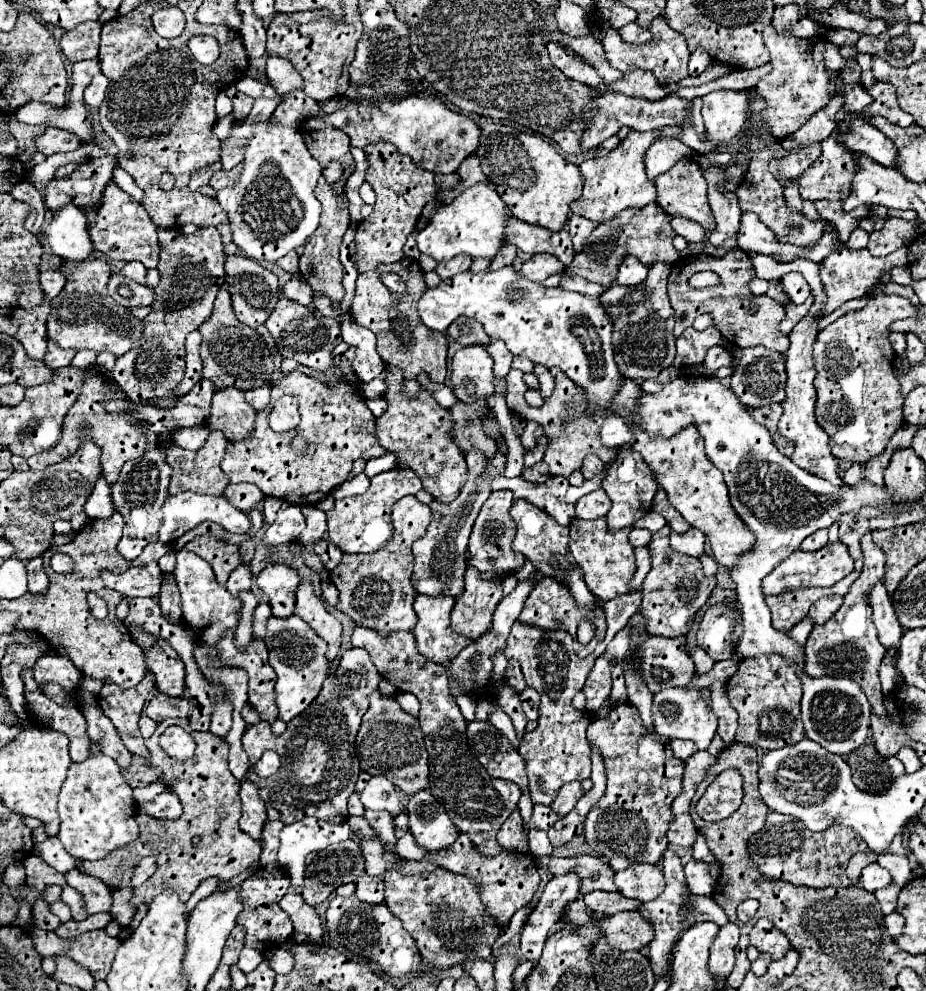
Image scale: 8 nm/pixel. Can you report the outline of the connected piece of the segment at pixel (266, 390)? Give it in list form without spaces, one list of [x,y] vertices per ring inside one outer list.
[[[262,386],[260,390],[248,390],[246,392],[246,402],[254,410],[264,410],[270,404],[270,386]]]

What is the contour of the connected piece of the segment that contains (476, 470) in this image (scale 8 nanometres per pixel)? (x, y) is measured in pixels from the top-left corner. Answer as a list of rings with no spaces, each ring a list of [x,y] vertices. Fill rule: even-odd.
[[[488,408],[484,414],[484,434],[496,440],[498,450],[492,458],[486,454],[480,454],[480,450],[472,448],[466,454],[466,464],[468,464],[468,480],[464,488],[460,490],[458,498],[450,504],[440,504],[432,502],[432,522],[426,530],[426,534],[414,542],[412,554],[414,554],[414,574],[412,574],[412,584],[416,592],[428,594],[428,596],[458,596],[464,590],[464,572],[466,572],[466,546],[468,546],[468,536],[472,530],[472,524],[482,508],[482,504],[488,500],[492,494],[492,480],[502,474],[506,466],[506,444],[502,430],[494,418],[494,410]],[[446,536],[448,536],[448,548],[446,548]]]

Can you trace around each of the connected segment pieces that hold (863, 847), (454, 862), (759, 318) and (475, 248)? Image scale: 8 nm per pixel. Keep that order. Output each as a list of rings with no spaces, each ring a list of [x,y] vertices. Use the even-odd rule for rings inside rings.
[[[768,812],[766,826],[750,838],[748,850],[764,876],[812,888],[852,886],[854,882],[846,876],[848,860],[858,852],[870,852],[868,844],[848,826],[832,824],[822,832],[812,832],[798,818],[780,812]]]
[[[396,828],[396,846],[394,852],[402,858],[408,860],[426,860],[426,862],[436,862],[442,868],[456,872],[456,874],[464,874],[468,878],[474,878],[480,888],[482,888],[482,902],[486,904],[488,912],[502,924],[502,928],[506,928],[506,922],[514,916],[514,912],[518,908],[522,908],[524,904],[528,904],[534,898],[534,892],[538,888],[540,882],[540,874],[538,874],[538,864],[536,858],[532,854],[518,854],[518,852],[500,852],[496,858],[484,858],[482,854],[476,854],[476,848],[472,846],[470,838],[466,834],[460,836],[460,840],[456,840],[452,844],[452,848],[442,850],[440,854],[424,854],[424,850],[420,850],[412,838],[410,832],[404,832],[400,828]]]
[[[736,248],[730,250],[724,258],[712,258],[708,254],[696,254],[696,256],[684,256],[672,266],[672,274],[668,278],[668,296],[672,302],[672,308],[676,312],[676,326],[674,326],[674,336],[678,338],[688,326],[692,326],[694,318],[700,314],[710,314],[714,318],[714,326],[720,330],[720,334],[734,346],[738,348],[748,348],[748,346],[766,346],[776,352],[786,352],[790,342],[788,334],[778,330],[778,324],[784,320],[786,312],[784,306],[778,304],[776,300],[768,296],[754,296],[750,292],[750,282],[756,278],[754,266],[750,256]],[[700,270],[714,270],[722,284],[714,288],[704,288],[696,290],[688,286],[688,278],[694,272]]]
[[[476,184],[466,188],[458,198],[454,198],[448,206],[440,206],[428,226],[418,234],[418,250],[434,258],[436,262],[444,262],[454,258],[456,254],[470,254],[472,258],[494,258],[504,240],[504,222],[508,210],[488,184]]]

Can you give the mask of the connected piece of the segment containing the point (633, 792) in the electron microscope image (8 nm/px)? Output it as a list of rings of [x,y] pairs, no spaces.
[[[612,704],[612,710],[606,718],[598,718],[588,726],[588,742],[596,746],[602,754],[604,768],[606,768],[606,794],[600,798],[600,802],[590,810],[586,822],[584,822],[584,836],[588,846],[600,856],[606,858],[608,864],[618,872],[632,864],[646,862],[656,864],[662,858],[662,852],[668,846],[666,832],[672,822],[672,802],[676,796],[682,794],[682,776],[684,776],[684,762],[674,758],[674,752],[670,748],[670,742],[656,734],[654,730],[648,732],[640,720],[640,712],[630,704]]]

